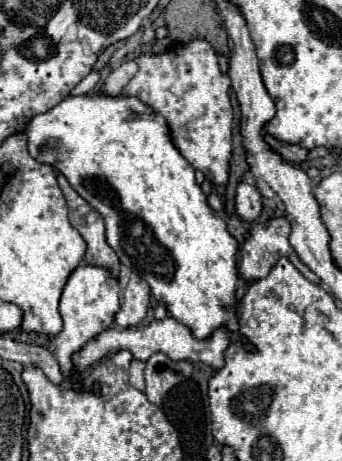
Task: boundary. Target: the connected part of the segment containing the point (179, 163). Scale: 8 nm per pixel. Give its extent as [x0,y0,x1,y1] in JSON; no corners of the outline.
[25,93,237,339]

